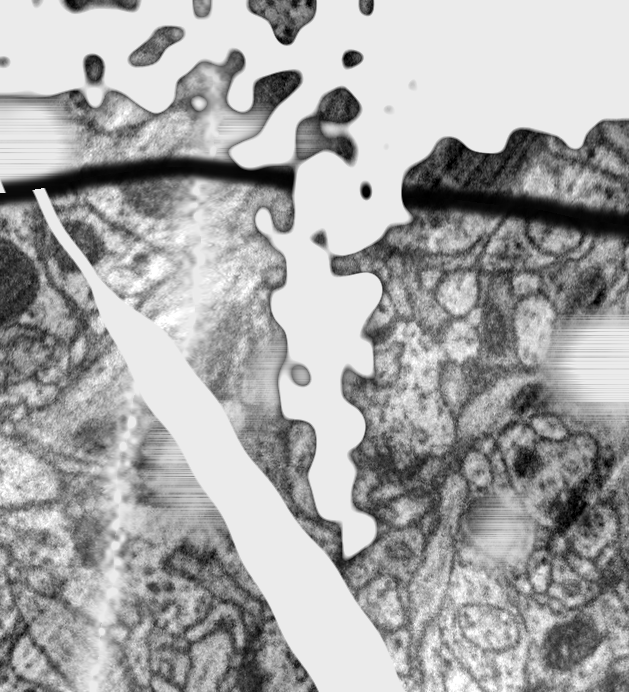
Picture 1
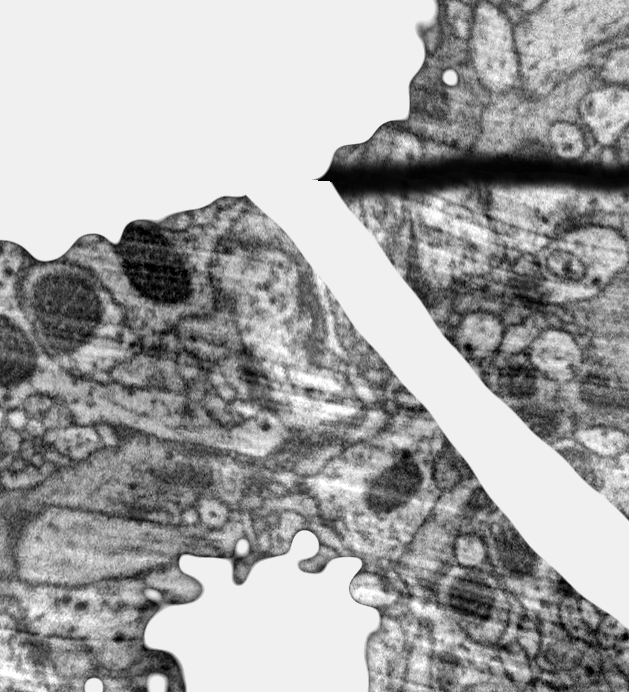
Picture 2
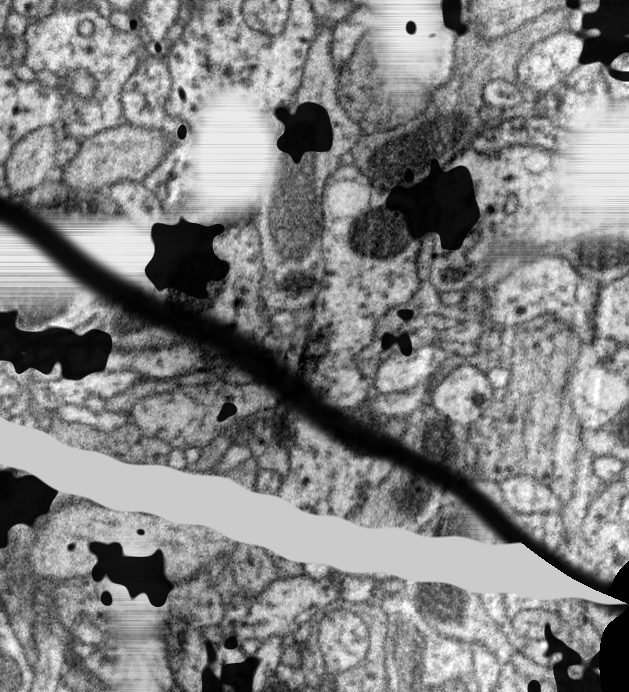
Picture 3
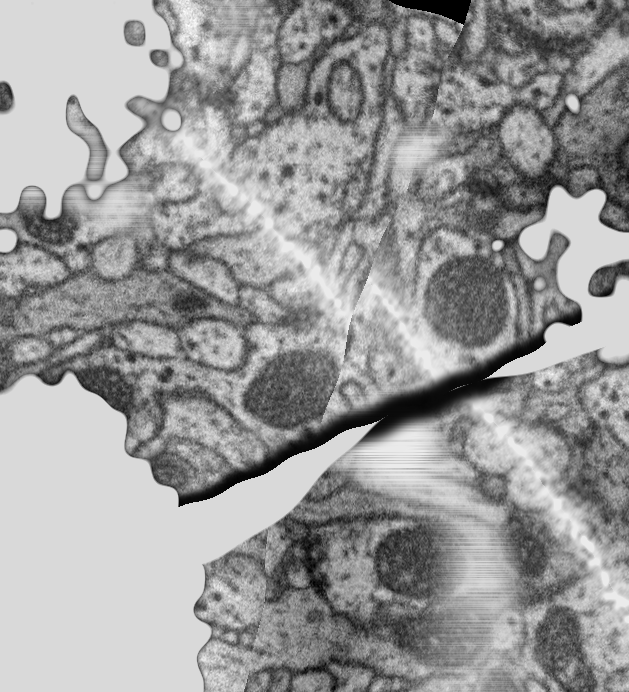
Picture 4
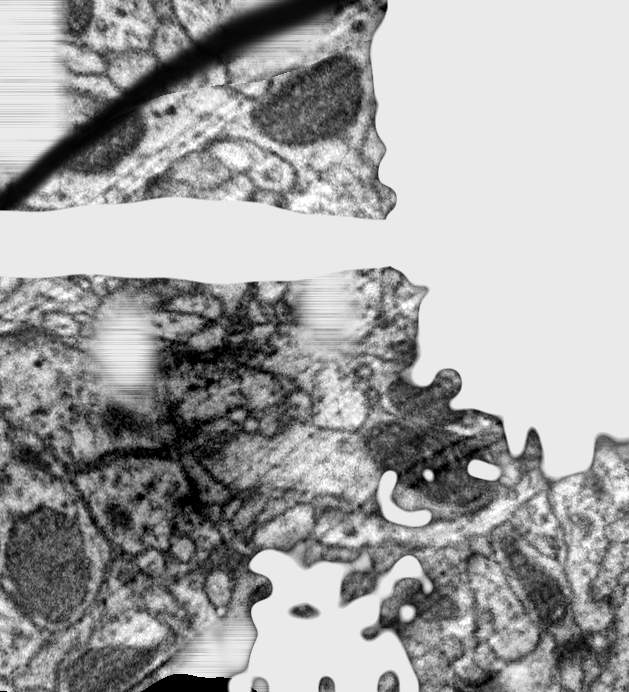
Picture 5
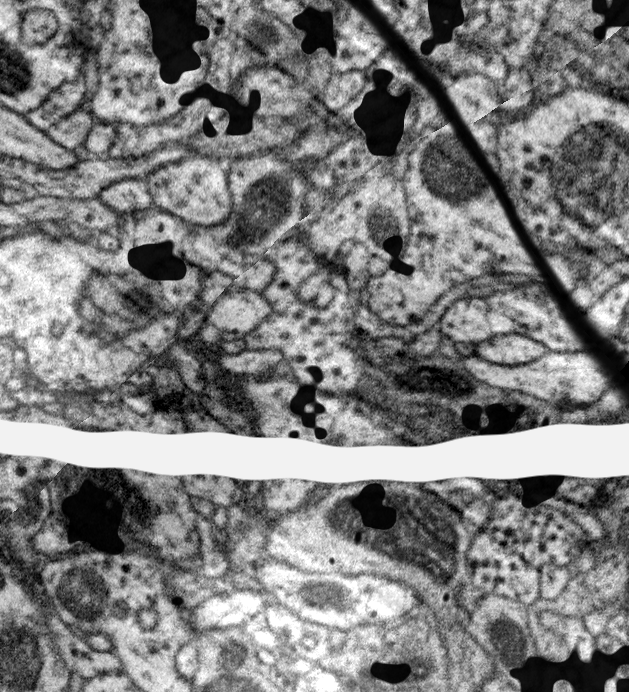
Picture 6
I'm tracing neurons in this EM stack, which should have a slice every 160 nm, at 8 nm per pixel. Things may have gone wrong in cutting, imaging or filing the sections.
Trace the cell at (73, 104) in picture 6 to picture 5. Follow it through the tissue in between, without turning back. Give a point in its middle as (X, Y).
(79, 60)

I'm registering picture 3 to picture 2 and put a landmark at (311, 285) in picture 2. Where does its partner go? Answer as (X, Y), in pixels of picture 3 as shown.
(256, 302)

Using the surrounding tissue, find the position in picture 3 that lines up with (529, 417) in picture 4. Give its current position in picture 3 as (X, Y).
(463, 342)

